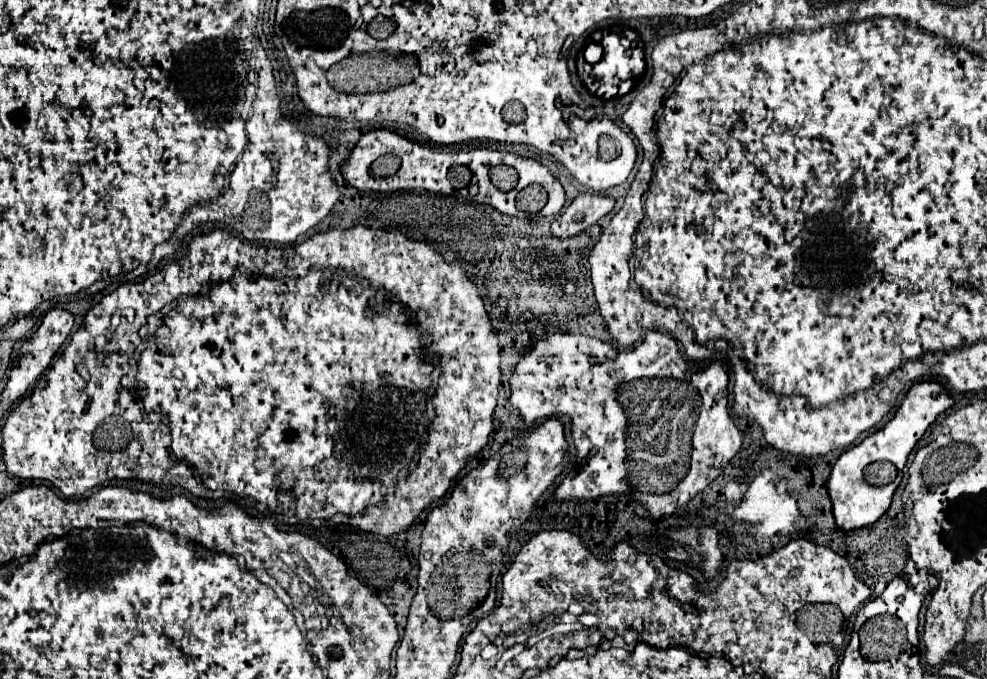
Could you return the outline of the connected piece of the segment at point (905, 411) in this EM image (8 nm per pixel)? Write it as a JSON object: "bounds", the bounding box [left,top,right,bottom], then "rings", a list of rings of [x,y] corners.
{"bounds":[826,382,954,530],"rings":[[[918,382],[908,390],[908,394],[906,394],[902,406],[898,408],[896,416],[884,428],[880,428],[878,432],[866,436],[860,444],[852,446],[850,450],[846,450],[836,460],[826,486],[828,486],[828,494],[832,498],[832,510],[834,510],[836,526],[840,530],[856,530],[856,528],[864,528],[864,526],[874,524],[888,510],[888,506],[892,502],[892,494],[898,488],[900,476],[892,484],[876,488],[876,486],[870,486],[870,484],[864,482],[862,470],[872,462],[888,460],[898,468],[898,472],[902,472],[902,468],[904,468],[904,464],[908,460],[908,454],[912,452],[916,442],[924,436],[928,426],[944,410],[948,410],[952,404],[954,404],[954,400],[946,394],[946,390],[938,382]]]}

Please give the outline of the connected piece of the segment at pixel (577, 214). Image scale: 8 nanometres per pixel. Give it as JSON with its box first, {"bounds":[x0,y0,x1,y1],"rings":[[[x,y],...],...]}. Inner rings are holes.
{"bounds":[552,194,614,240],"rings":[[[580,194],[572,204],[552,222],[552,234],[560,240],[582,234],[614,208],[614,198],[600,194]]]}

